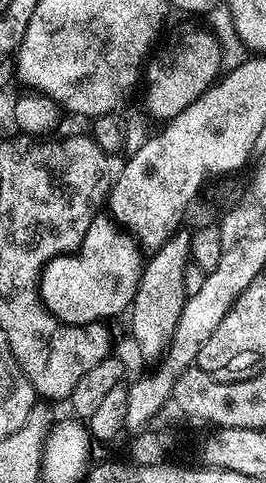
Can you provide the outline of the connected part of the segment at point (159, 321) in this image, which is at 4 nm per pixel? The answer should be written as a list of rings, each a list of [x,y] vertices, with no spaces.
[[[180,230],[160,244],[146,257],[139,289],[129,309],[131,336],[139,352],[147,360],[158,361],[171,344],[173,332],[177,330],[177,318],[187,301],[185,290],[185,266],[191,259],[191,232]]]

